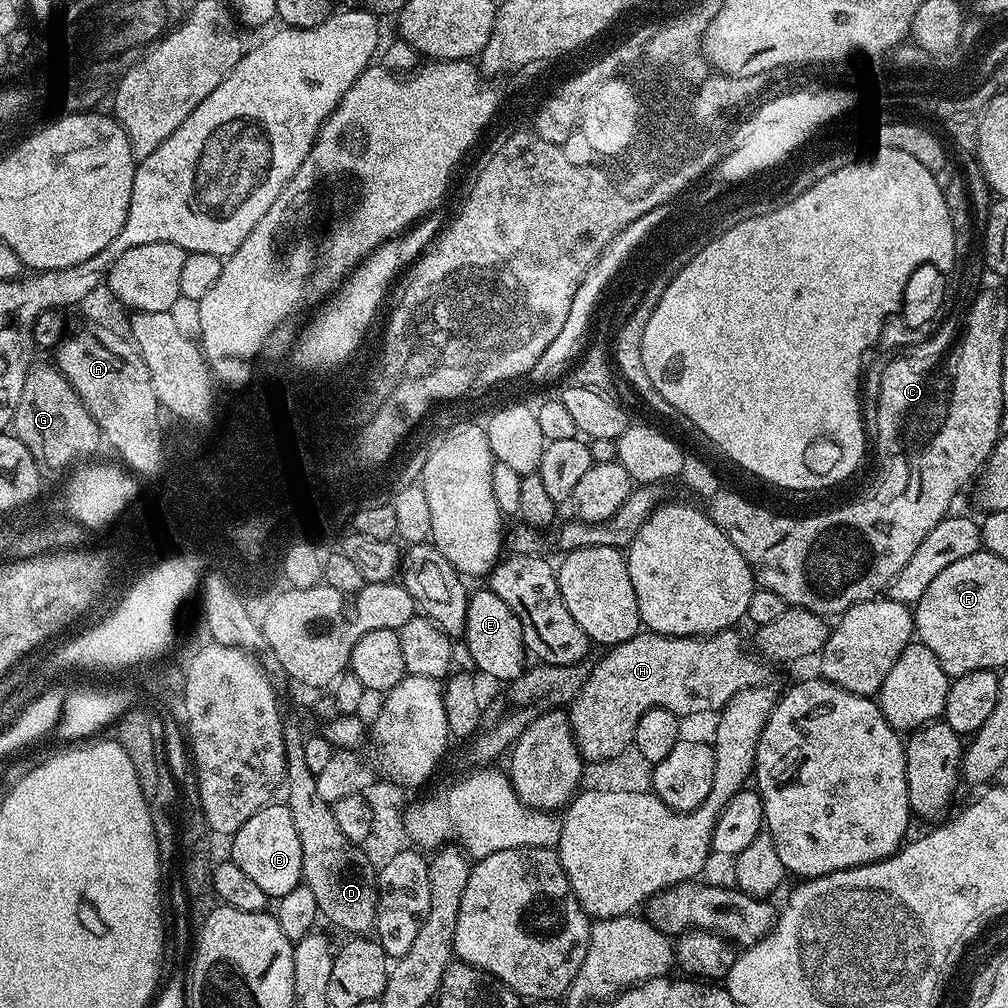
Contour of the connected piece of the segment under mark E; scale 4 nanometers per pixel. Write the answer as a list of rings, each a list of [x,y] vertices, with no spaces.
[[[481,586],[473,591],[466,606],[466,626],[462,643],[468,647],[468,656],[472,659],[471,666],[482,674],[491,674],[501,682],[516,680],[526,671],[524,656],[526,649],[522,638],[522,622],[518,622],[518,614],[498,598],[491,588]]]

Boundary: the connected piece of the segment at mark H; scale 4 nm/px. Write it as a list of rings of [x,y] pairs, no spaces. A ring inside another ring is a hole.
[[[727,628],[724,632],[713,632],[710,636],[663,636],[657,632],[641,630],[637,632],[634,638],[630,638],[621,644],[613,644],[607,649],[608,652],[596,665],[590,668],[587,673],[587,680],[584,681],[580,692],[571,700],[570,707],[567,709],[568,721],[572,724],[572,734],[575,739],[578,750],[585,761],[595,762],[600,760],[612,759],[623,751],[631,749],[636,739],[636,731],[638,730],[638,718],[642,718],[642,714],[646,714],[646,710],[654,710],[661,708],[662,710],[670,710],[675,716],[687,718],[687,716],[700,716],[703,712],[719,713],[730,702],[730,698],[734,698],[734,694],[738,694],[747,688],[759,688],[765,683],[769,665],[751,647],[744,645],[744,640],[739,636],[736,628]]]

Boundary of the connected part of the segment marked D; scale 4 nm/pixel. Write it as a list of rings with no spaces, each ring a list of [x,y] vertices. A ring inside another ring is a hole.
[[[302,766],[285,769],[286,803],[302,845],[304,883],[313,891],[323,919],[349,935],[367,935],[376,921],[377,873],[363,847],[346,838],[324,798],[319,797],[316,776]]]

